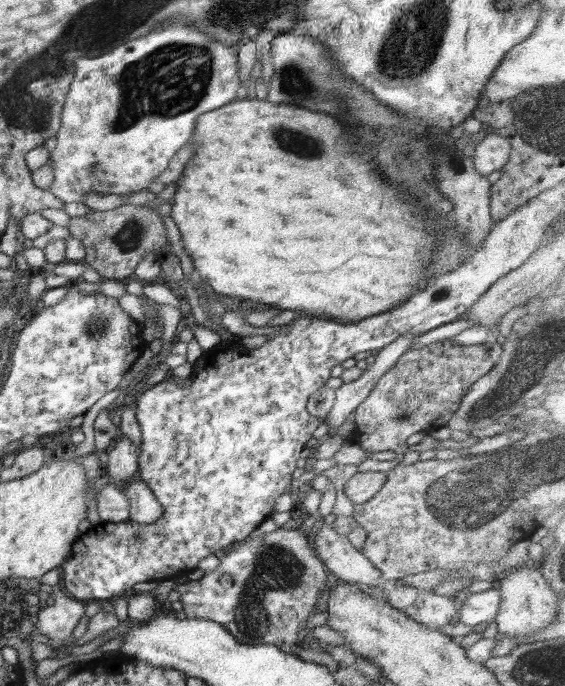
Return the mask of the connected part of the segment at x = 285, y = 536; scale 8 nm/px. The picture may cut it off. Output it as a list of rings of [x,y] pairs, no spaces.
[[[297,529],[276,530],[252,540],[246,544],[229,550],[222,558],[214,572],[204,575],[200,580],[192,580],[186,584],[177,584],[174,591],[180,593],[182,610],[190,619],[211,620],[222,624],[238,642],[242,644],[273,644],[286,653],[294,653],[292,646],[303,643],[298,640],[298,632],[306,626],[310,615],[314,615],[315,604],[324,593],[323,589],[331,582],[327,577],[327,568],[320,560],[316,550],[309,543],[310,538]]]

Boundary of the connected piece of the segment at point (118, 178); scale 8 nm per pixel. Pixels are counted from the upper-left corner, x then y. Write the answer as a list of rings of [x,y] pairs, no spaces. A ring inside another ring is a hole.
[[[171,24],[163,29],[151,31],[146,36],[121,43],[111,51],[94,58],[74,59],[74,80],[72,80],[67,98],[60,114],[60,128],[57,132],[57,145],[50,153],[52,164],[54,164],[54,180],[50,185],[49,191],[57,196],[63,203],[82,202],[84,194],[98,194],[98,196],[108,196],[108,194],[134,194],[140,190],[146,190],[150,184],[166,170],[169,160],[178,152],[181,146],[184,146],[194,134],[194,124],[198,116],[212,112],[214,109],[222,108],[223,105],[236,101],[238,90],[241,87],[240,76],[238,76],[238,62],[236,56],[236,47],[214,42],[209,40],[203,33],[200,33],[191,25]]]

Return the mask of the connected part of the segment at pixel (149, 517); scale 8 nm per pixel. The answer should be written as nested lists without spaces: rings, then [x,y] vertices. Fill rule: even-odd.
[[[136,479],[121,490],[130,500],[130,522],[137,525],[148,525],[153,524],[163,516],[162,504],[158,503],[146,482]]]

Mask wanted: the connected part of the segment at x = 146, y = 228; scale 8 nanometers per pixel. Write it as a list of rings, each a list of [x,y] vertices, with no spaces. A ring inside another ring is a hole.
[[[154,199],[148,205],[132,205],[122,204],[113,210],[108,211],[88,211],[87,214],[81,217],[70,218],[70,223],[67,230],[73,238],[80,240],[86,249],[84,263],[90,264],[94,270],[102,276],[103,280],[122,279],[132,274],[135,271],[138,262],[146,256],[146,254],[162,254],[164,250],[171,252],[169,240],[167,238],[166,228],[162,223],[162,212],[160,208],[164,206],[163,199]]]

